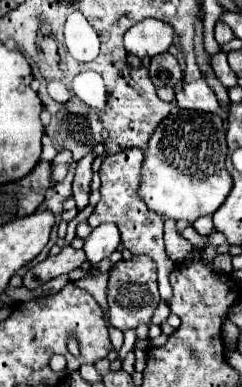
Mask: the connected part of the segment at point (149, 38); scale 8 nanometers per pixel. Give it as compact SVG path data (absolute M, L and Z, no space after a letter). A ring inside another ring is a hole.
M142 19L124 35L124 45L128 53L144 57L156 57L166 53L174 41L174 27L160 19Z

